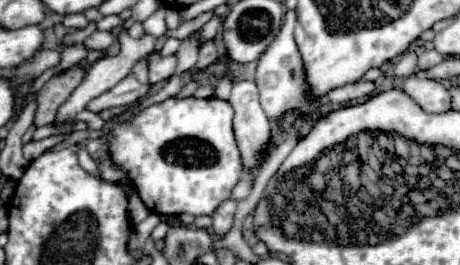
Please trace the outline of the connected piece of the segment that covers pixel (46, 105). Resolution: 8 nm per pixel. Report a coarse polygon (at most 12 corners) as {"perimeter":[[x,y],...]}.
{"perimeter":[[71,67],[39,91],[37,127],[51,125],[85,77]]}

